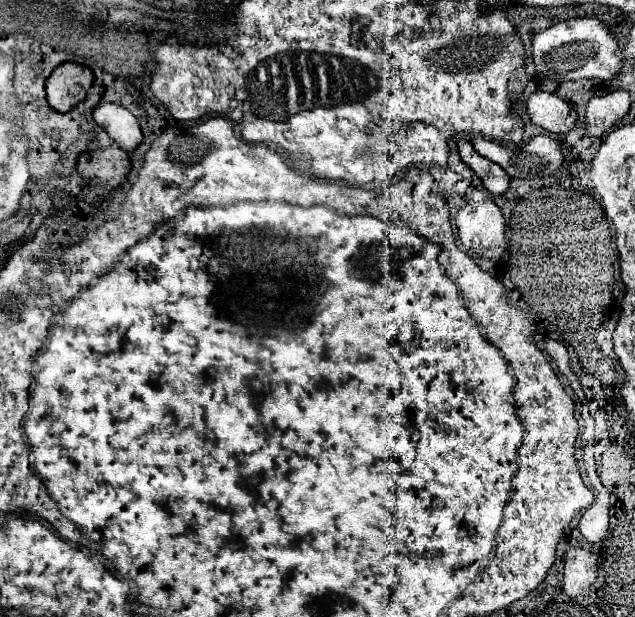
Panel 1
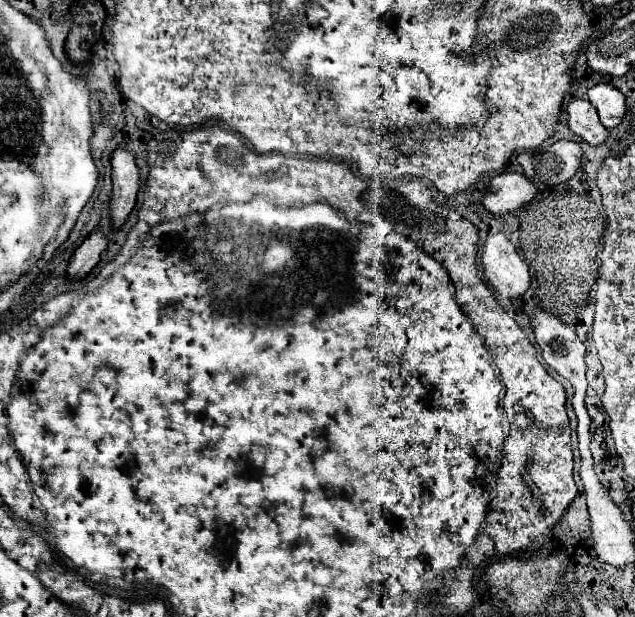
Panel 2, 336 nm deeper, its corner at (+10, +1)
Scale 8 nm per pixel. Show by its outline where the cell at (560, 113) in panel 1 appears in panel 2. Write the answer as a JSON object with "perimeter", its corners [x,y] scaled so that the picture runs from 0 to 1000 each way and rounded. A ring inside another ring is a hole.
{"perimeter":[[[901,160],[894,167],[894,206],[926,235],[948,235],[957,222],[957,209],[942,196],[942,183],[926,160]]]}

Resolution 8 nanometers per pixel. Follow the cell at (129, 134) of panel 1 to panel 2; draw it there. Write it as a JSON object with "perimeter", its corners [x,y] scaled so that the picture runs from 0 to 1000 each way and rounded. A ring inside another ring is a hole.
{"perimeter":[[[186,238],[173,254],[173,267],[176,267],[176,297],[180,297],[176,332],[173,332],[176,368],[186,371],[198,358],[202,345],[214,329],[214,313],[220,303],[220,277],[214,267],[211,245],[205,238]]]}

